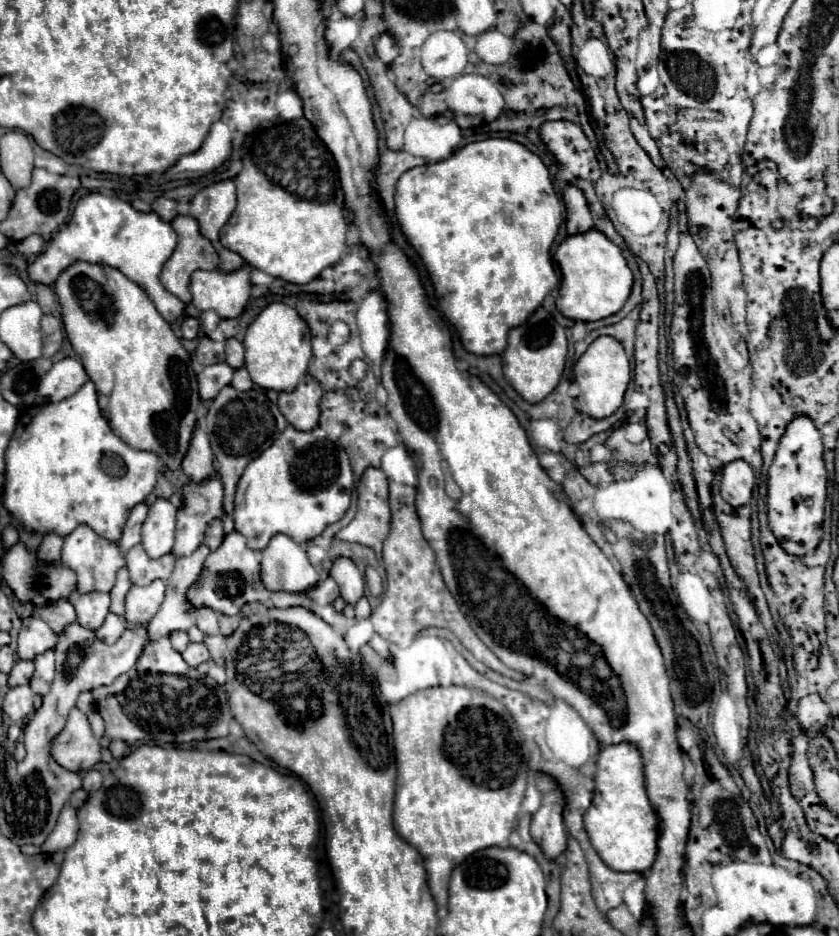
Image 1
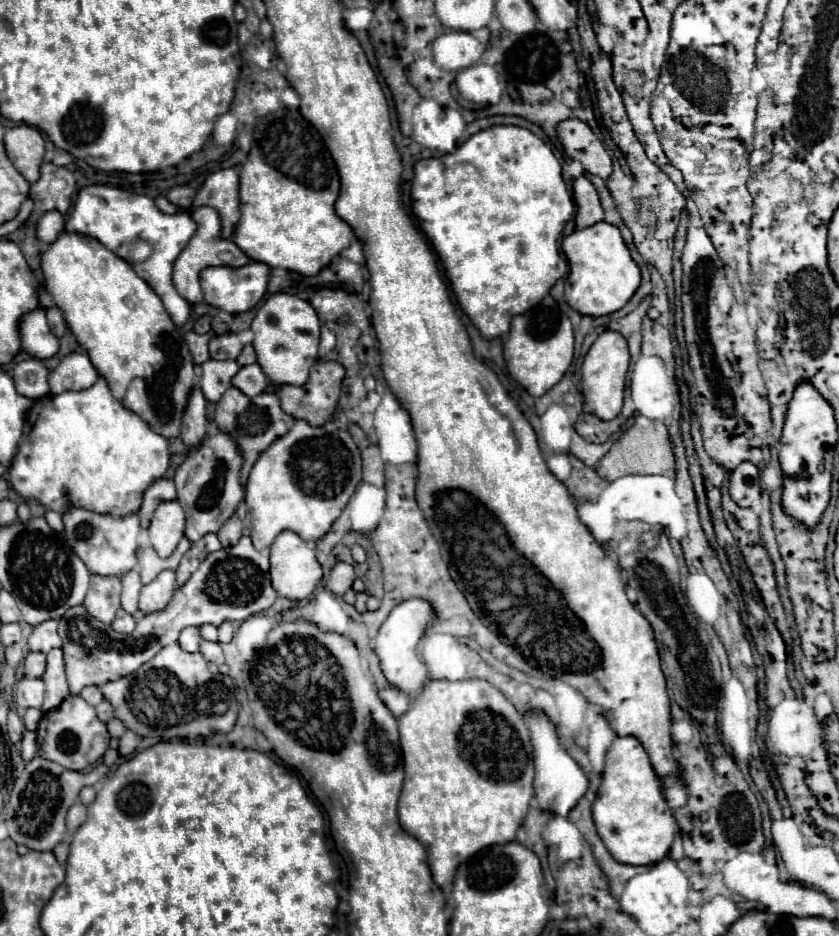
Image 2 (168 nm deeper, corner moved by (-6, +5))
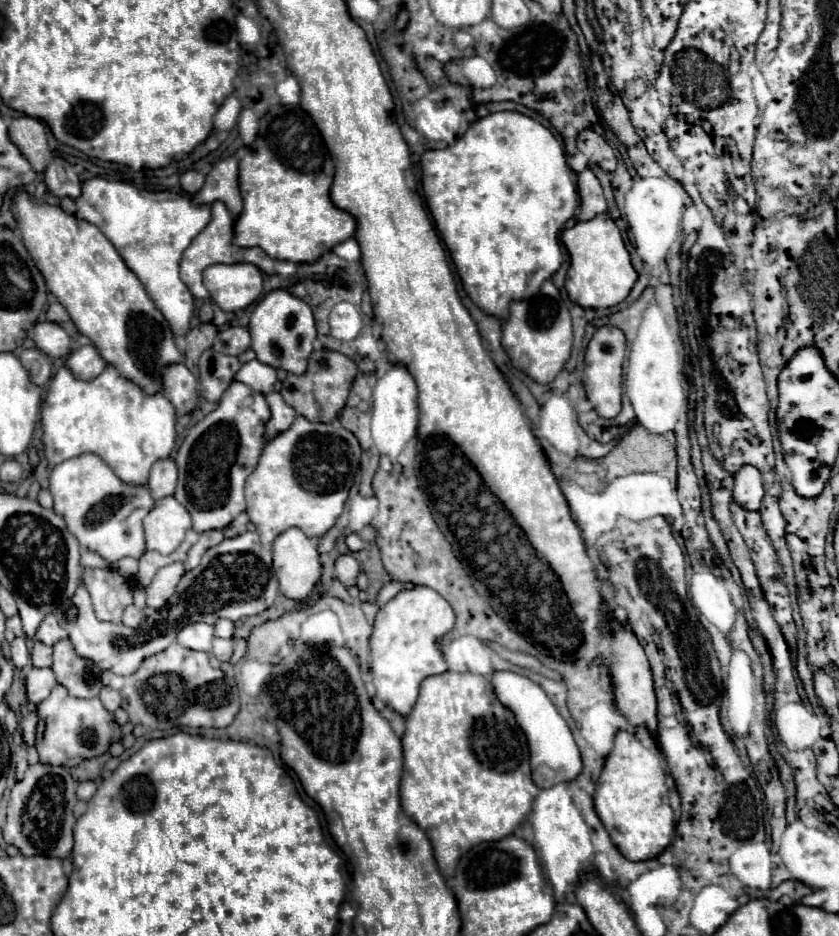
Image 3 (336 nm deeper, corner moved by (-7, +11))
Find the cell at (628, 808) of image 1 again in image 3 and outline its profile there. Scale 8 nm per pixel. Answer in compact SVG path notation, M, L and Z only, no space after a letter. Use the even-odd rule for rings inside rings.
M618 731L612 751L606 757L604 771L596 783L594 809L598 811L612 843L630 861L654 859L672 841L674 811L668 805L668 789L664 781L666 769L662 757L646 749L634 733Z

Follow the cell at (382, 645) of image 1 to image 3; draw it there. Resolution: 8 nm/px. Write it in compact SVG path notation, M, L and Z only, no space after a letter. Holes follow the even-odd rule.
M416 585L412 589L402 589L394 599L380 607L370 637L372 653L372 683L376 687L376 697L386 703L386 707L408 715L416 703L420 683L430 675L444 673L446 661L438 649L438 639L454 627L454 611L442 595L430 587Z

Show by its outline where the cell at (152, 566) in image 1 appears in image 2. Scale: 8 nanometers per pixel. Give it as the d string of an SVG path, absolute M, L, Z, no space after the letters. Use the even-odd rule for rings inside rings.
M183 537L181 543L177 545L175 553L169 557L169 559L161 559L157 557L157 553L151 549L151 547L141 547L137 551L137 559L139 559L139 575L141 575L141 581L147 585L149 581L153 581L163 569L177 569L183 553L191 547L191 543Z

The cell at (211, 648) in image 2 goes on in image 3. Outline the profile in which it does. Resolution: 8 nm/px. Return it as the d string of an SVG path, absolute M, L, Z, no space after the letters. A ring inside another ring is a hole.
M214 639L212 655L216 655L218 661L230 661L230 657L232 657L232 639Z

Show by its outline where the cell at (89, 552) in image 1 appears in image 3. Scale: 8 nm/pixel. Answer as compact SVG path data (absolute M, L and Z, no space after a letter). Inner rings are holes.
M84 453L80 457L74 457L74 459L68 459L60 465L56 465L50 473L50 493L54 497L54 511L58 515L62 515L62 519L66 519L70 533L80 541L82 549L98 553L108 563L114 563L122 557L138 559L146 551L142 519L154 507L150 491L148 491L148 487L142 487L142 485L122 483L98 455Z

